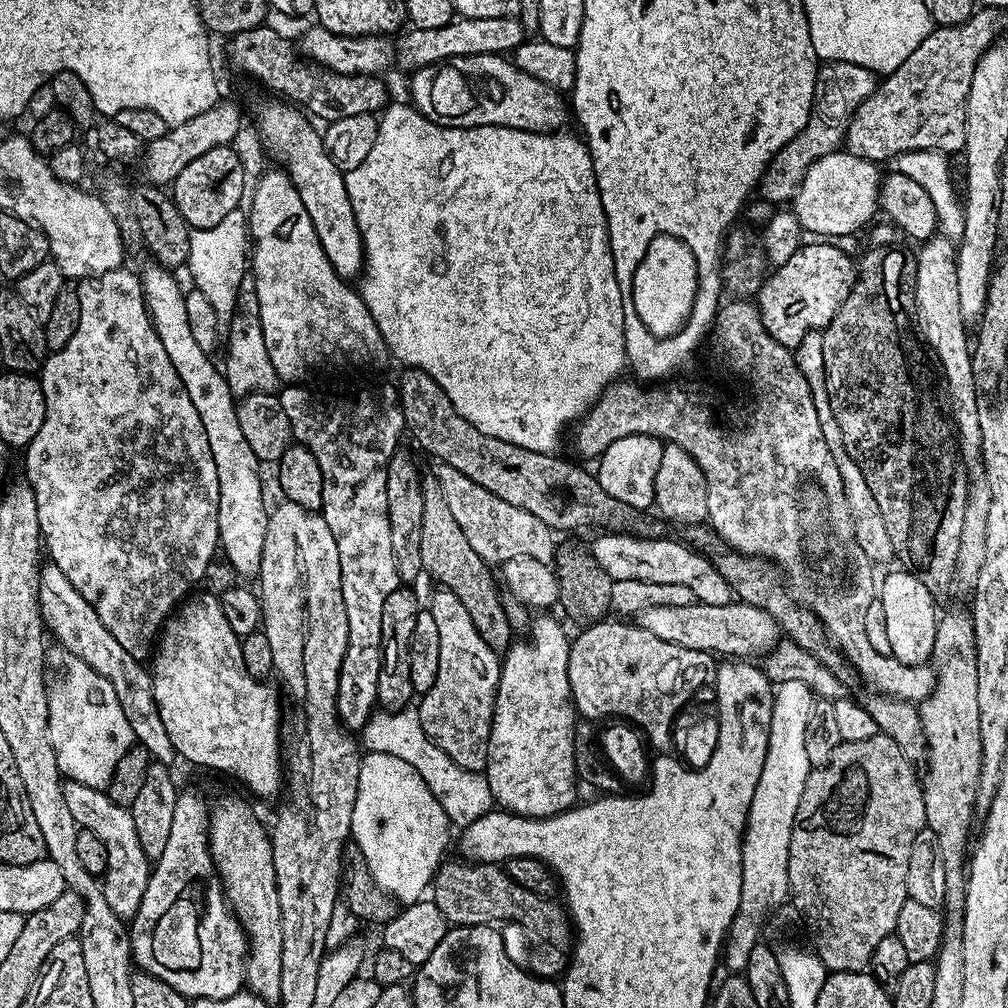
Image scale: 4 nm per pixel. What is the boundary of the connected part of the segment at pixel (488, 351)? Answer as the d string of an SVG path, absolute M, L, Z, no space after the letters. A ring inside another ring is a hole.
M389 103L379 117L380 129L378 138L374 142L374 150L366 154L366 158L354 170L344 173L346 182L346 194L350 194L350 204L354 206L356 225L364 239L364 270L362 279L358 284L361 298L366 302L370 314L380 331L380 337L384 339L387 351L393 352L398 359L408 368L420 368L428 372L446 390L450 402L454 402L454 410L466 418L482 434L490 434L494 438L502 438L502 442L510 442L514 446L522 446L526 450L535 452L555 453L560 444L560 435L568 423L579 421L580 417L599 400L609 384L613 383L625 371L626 357L624 355L624 303L622 302L622 290L614 270L614 258L610 250L610 238L608 237L608 223L606 214L602 210L602 198L598 190L598 182L594 174L594 162L592 155L588 152L587 143L579 135L571 136L568 130L557 130L555 132L527 132L517 128L503 128L502 126L482 126L481 128L443 128L440 124L430 122L420 111L412 107L411 103L404 104Z

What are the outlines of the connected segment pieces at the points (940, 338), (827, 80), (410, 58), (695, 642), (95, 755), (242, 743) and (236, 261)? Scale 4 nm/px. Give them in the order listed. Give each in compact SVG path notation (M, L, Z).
M942 235L923 241L916 252L916 318L924 340L935 348L942 362L944 379L948 386L948 398L952 401L952 417L956 419L956 435L960 437L960 453L969 466L980 464L982 430L978 426L978 402L972 369L970 328L962 318L962 306L958 303L957 245Z
M830 60L821 63L816 73L816 97L806 126L768 163L768 168L758 185L759 199L769 200L777 206L787 205L800 189L800 183L810 166L814 166L818 158L826 158L826 154L841 151L844 135L858 106L862 106L862 102L870 98L877 83L877 73L862 66L854 66L854 62Z
M516 16L453 18L449 24L441 28L413 27L411 31L405 31L395 43L395 63L408 68L407 70L425 68L426 66L437 64L443 60L449 60L455 56L512 54L526 40L526 33L522 22Z
M699 602L690 606L650 606L650 610L636 613L634 622L639 628L658 634L662 642L674 642L690 650L719 654L724 658L752 658L752 655L771 650L780 643L782 631L774 618L759 609L741 602L726 606L710 606Z
M65 659L64 677L48 695L48 737L61 773L82 786L107 789L118 760L134 745L130 722L122 714L114 686L86 662Z
M204 592L201 596L192 594L187 597L173 611L172 615L164 621L162 631L158 636L158 643L154 648L153 662L150 663L152 673L152 685L154 686L155 701L158 703L158 714L162 714L162 723L166 726L166 733L173 744L175 755L181 760L189 760L192 764L197 764L200 768L213 768L216 772L225 772L228 776L233 776L236 780L241 780L250 791L256 796L276 796L281 795L282 785L286 780L286 773L282 763L282 728L280 732L280 696L281 693L271 688L271 683L261 682L251 676L246 670L246 663L243 662L241 637L230 630L230 622L222 614L219 595Z
M237 210L226 214L222 222L213 228L197 228L190 234L190 254L186 272L192 275L192 284L202 294L206 294L214 314L218 314L218 326L227 330L232 324L232 315L236 313L236 303L240 293L240 283L246 278L250 268L250 237L246 216Z

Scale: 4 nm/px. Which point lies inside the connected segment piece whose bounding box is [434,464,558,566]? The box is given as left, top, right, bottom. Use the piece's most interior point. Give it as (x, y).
(497, 531)

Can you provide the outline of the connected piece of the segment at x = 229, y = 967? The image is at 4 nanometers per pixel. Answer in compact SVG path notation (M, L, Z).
M181 791L176 798L174 806L174 819L170 826L170 838L166 842L166 850L151 865L151 872L148 878L148 885L145 893L142 894L141 905L138 906L136 915L130 920L130 935L132 938L132 959L135 967L141 972L148 972L154 978L166 982L178 994L189 997L192 1000L217 1000L218 998L230 998L235 992L241 991L245 987L244 962L248 955L248 941L244 930L236 919L236 913L228 906L228 900L224 897L224 883L220 881L220 875L216 872L216 867L212 861L212 855L208 853L208 813L210 811L209 801L203 800L196 792Z

